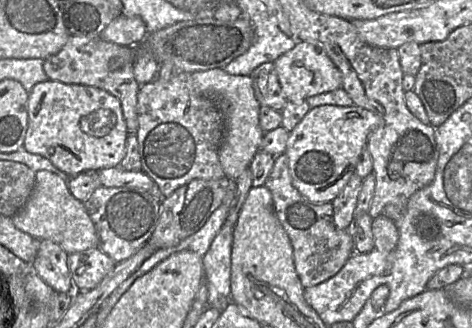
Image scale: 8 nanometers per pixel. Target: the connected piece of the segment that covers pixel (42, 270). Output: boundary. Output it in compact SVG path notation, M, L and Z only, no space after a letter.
M40 240L32 265L36 274L55 292L69 293L72 280L67 266L67 254L57 243Z

